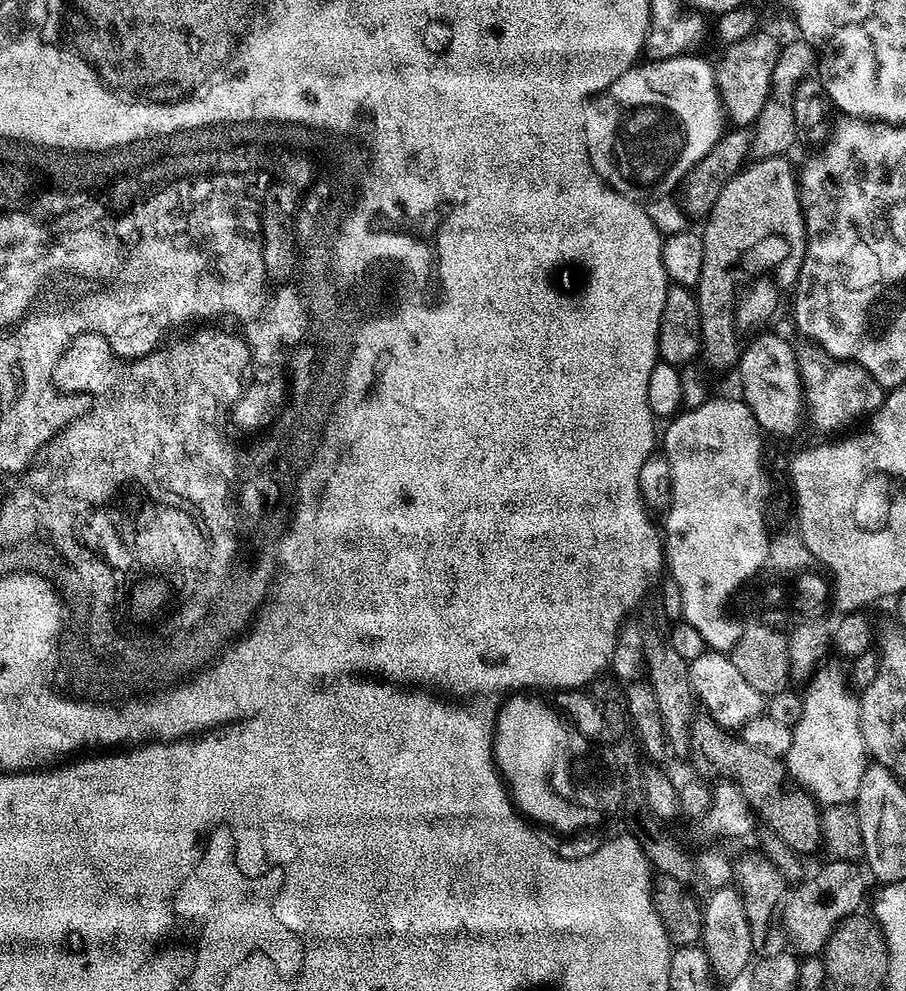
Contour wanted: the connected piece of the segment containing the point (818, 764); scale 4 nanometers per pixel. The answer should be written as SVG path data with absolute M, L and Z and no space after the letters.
M821 663L811 673L812 681L808 689L802 692L803 706L801 720L792 728L793 741L790 742L789 752L786 755L788 774L798 781L801 786L824 806L829 804L846 804L855 801L858 794L858 785L862 783L862 774L870 763L868 748L862 738L860 725L860 702L857 693L848 689L848 680L844 672L836 664Z

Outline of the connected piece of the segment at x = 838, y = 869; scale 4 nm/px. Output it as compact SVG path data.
M835 858L827 862L787 893L782 909L782 923L791 947L804 956L823 951L836 925L863 909L860 907L868 896L868 887L874 884L872 873L863 863Z

